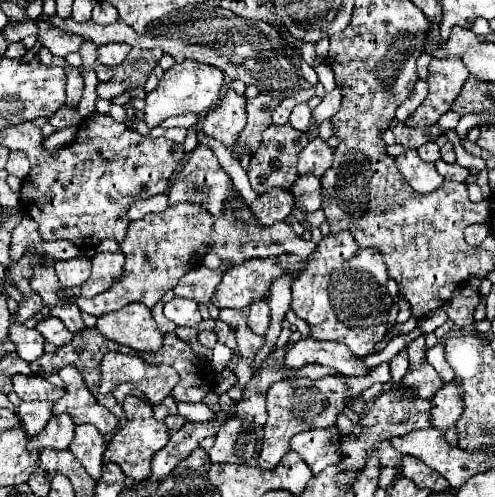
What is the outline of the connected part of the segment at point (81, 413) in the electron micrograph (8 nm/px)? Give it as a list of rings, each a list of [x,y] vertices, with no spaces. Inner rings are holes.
[[[68,365],[68,367],[62,367],[58,375],[64,381],[66,393],[60,401],[54,403],[54,413],[58,415],[68,413],[76,425],[92,423],[100,429],[102,435],[114,431],[114,427],[118,425],[118,419],[94,399],[94,395],[84,385],[84,379],[80,377],[80,371]]]

